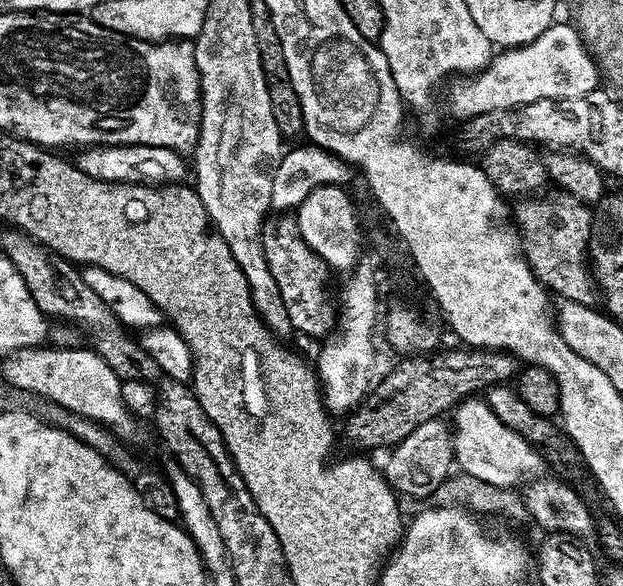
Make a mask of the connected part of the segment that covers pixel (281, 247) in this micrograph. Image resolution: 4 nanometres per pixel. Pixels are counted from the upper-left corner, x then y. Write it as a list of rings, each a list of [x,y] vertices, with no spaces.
[[[278,214],[274,217],[274,221],[271,219],[263,227],[262,242],[266,261],[272,270],[272,278],[276,278],[284,310],[290,319],[290,327],[295,333],[325,337],[335,327],[336,308],[334,304],[330,305],[329,298],[322,293],[323,261],[319,260],[304,242],[299,221],[293,215]]]

